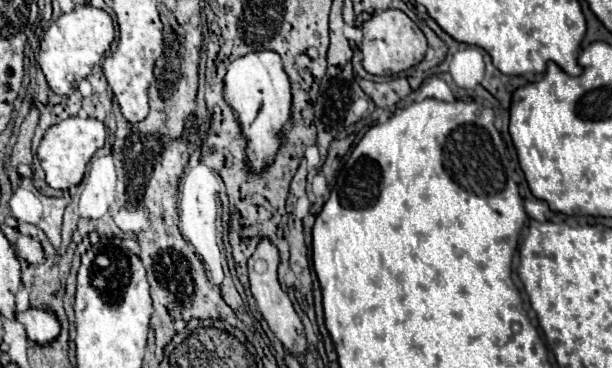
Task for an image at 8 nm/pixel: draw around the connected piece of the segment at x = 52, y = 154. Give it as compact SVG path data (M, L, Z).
M70 116L50 126L38 146L38 158L46 172L46 182L58 190L68 190L70 186L78 186L82 182L90 158L104 144L104 136L106 136L104 124L98 118Z

